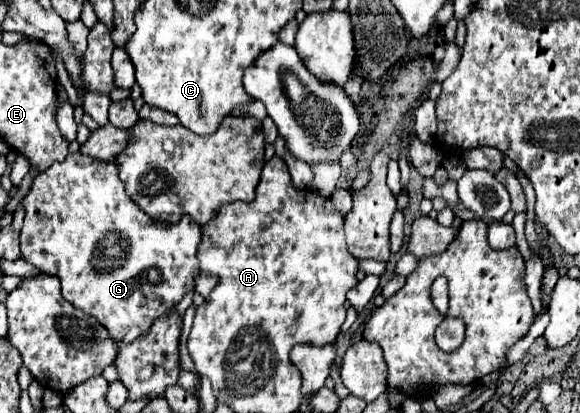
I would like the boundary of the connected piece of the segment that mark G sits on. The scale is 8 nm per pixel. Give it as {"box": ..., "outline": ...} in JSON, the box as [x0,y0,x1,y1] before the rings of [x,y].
{"box":[20,151,200,341],"outline":[[[80,151],[70,153],[62,163],[50,165],[34,179],[22,205],[26,211],[20,231],[22,259],[42,273],[58,275],[62,281],[62,297],[84,313],[96,317],[114,341],[134,341],[150,329],[156,317],[168,313],[188,291],[194,289],[194,277],[200,273],[196,259],[200,225],[190,217],[182,217],[180,223],[174,225],[152,221],[126,195],[114,161],[92,159]]]}

